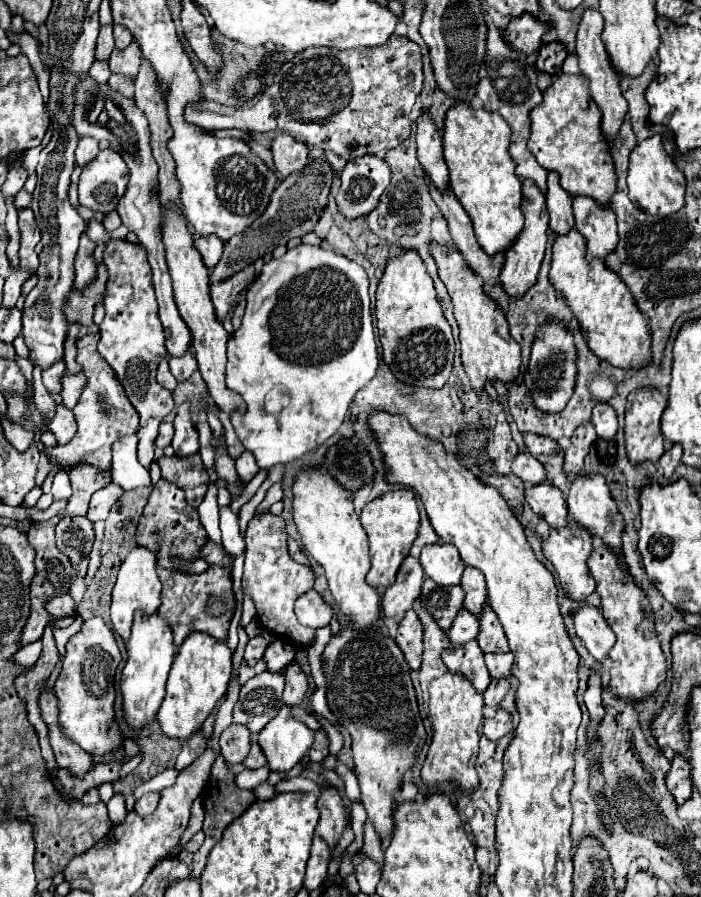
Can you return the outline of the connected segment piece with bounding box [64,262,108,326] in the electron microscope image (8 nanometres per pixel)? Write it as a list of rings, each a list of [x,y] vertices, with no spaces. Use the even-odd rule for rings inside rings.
[[[104,262],[98,264],[96,278],[88,288],[72,288],[68,294],[68,304],[64,306],[64,316],[68,324],[78,324],[78,326],[90,326],[94,308],[104,300],[104,288],[108,282],[108,270],[104,268]]]

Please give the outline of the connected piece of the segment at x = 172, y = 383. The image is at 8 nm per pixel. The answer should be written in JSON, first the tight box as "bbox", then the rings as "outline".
{"bbox":[158,356,178,390],"outline":[[[164,356],[164,360],[160,360],[160,364],[158,364],[158,382],[160,382],[164,388],[174,390],[178,382],[176,382],[176,378],[172,376],[172,372],[170,372],[170,368],[168,368],[168,360],[170,360],[170,356]]]}

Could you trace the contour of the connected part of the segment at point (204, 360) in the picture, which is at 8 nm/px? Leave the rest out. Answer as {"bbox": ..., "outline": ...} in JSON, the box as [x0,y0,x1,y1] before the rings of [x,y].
{"bbox":[162,208,244,416],"outline":[[[162,208],[162,234],[164,234],[164,248],[166,248],[166,262],[172,274],[174,282],[174,298],[180,310],[182,320],[190,328],[192,334],[192,348],[194,356],[198,360],[198,370],[208,386],[208,392],[212,400],[216,402],[218,410],[226,412],[228,416],[232,412],[244,412],[244,402],[236,392],[232,392],[226,386],[224,372],[226,372],[226,342],[230,334],[224,330],[222,322],[216,318],[214,304],[210,300],[210,278],[208,268],[200,260],[200,254],[194,248],[194,238],[190,228],[186,228],[186,218],[180,214],[180,210],[164,210]]]}

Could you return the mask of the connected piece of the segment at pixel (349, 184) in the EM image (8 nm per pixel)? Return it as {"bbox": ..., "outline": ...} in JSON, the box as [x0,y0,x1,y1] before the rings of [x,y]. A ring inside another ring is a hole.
{"bbox":[336,156,390,220],"outline":[[[362,156],[346,164],[340,180],[342,180],[342,186],[336,196],[336,206],[346,220],[356,220],[360,216],[370,214],[376,208],[384,188],[390,184],[390,166],[378,156]]]}

